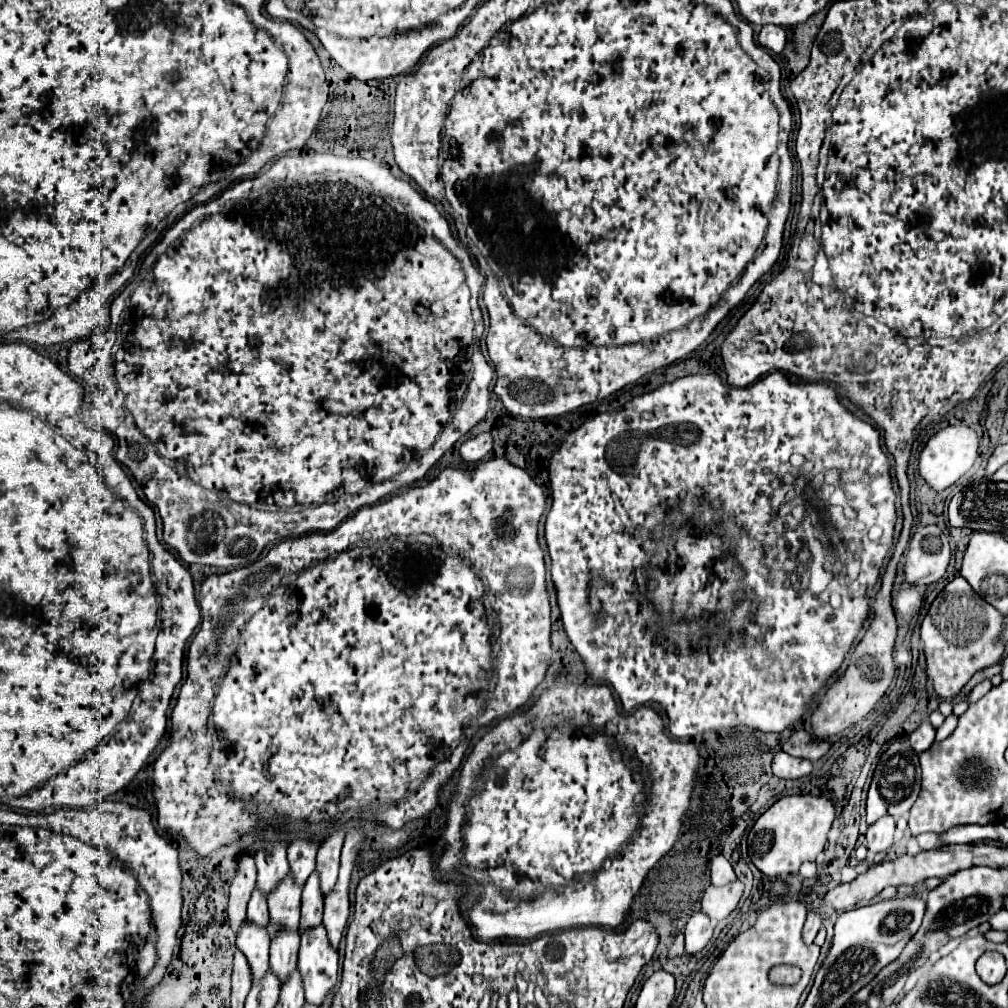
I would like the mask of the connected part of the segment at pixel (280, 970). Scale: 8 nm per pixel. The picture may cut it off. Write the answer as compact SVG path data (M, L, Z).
M280 931L270 945L270 969L284 983L298 965L300 935L296 931Z

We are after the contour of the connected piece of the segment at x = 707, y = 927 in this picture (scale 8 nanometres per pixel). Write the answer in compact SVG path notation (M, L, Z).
M696 913L688 919L686 923L686 953L694 955L698 951L702 951L706 947L706 943L710 941L714 931L714 923L708 921L708 917L704 917L704 913Z

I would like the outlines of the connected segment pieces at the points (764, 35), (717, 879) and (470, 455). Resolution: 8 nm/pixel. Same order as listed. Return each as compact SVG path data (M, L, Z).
M764 25L762 31L760 31L760 35L758 35L758 41L768 51L782 53L782 49L786 45L786 31L780 25Z
M718 855L712 861L712 885L722 887L722 885L734 883L734 881L736 881L736 873L734 873L732 865L728 863L728 859L724 855Z
M480 433L476 437L470 437L460 447L460 455L462 455L464 463L468 463L468 465L482 461L490 451L492 451L492 435L490 433Z

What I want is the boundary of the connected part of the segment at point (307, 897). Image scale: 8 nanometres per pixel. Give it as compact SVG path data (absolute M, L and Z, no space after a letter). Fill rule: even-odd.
M314 871L302 891L302 917L298 933L304 933L306 929L318 927L322 923L322 907L324 897L320 897L320 885L318 885L318 873Z

